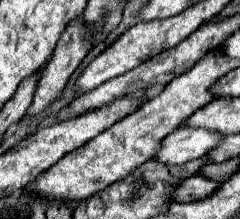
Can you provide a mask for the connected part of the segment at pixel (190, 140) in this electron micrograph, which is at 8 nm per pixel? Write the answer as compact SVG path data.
M180 128L180 130L172 132L172 136L168 136L168 140L164 140L164 148L160 148L160 152L156 154L156 160L168 160L168 164L182 164L184 160L202 158L210 150L214 150L222 138L224 138L222 134L206 130L206 128Z

